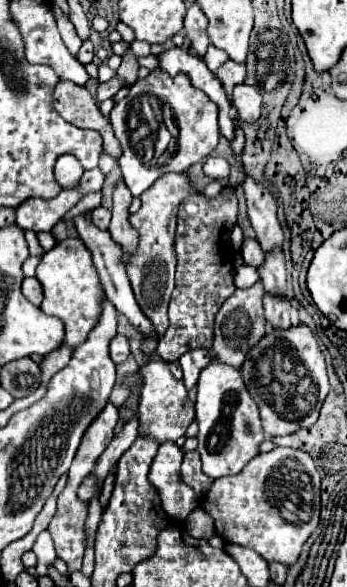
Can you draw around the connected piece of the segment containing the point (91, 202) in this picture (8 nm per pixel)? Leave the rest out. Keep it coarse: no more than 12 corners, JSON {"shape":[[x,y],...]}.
{"shape":[[102,191],[88,193],[78,201],[64,219],[72,223],[74,215],[96,209],[102,201]]}

